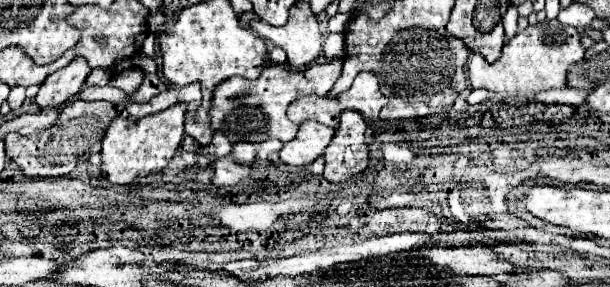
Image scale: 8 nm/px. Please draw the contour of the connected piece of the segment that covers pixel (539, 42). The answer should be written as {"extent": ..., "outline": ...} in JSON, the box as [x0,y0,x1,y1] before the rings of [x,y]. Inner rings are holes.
{"extent":[468,19,584,93],"outline":[[[546,19],[518,31],[502,47],[498,61],[488,63],[480,53],[468,53],[468,79],[474,89],[488,89],[500,93],[538,93],[548,89],[564,89],[570,63],[584,57],[580,33],[574,27],[562,25],[558,19]]]}

